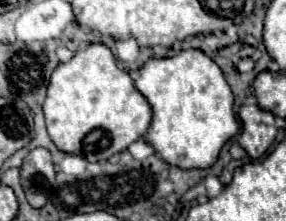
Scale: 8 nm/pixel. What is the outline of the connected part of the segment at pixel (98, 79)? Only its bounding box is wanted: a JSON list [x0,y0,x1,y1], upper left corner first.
[42,44,152,162]

